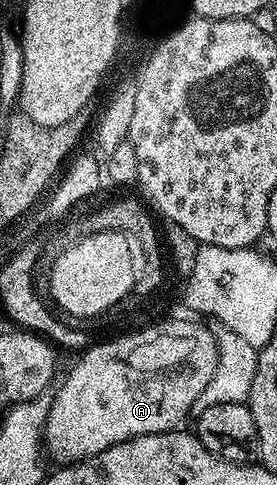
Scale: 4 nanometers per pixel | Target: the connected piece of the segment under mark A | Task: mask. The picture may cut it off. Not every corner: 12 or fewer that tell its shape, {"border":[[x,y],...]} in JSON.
{"border":[[159,320],[92,343],[41,433],[66,466],[180,427],[214,331]]}

